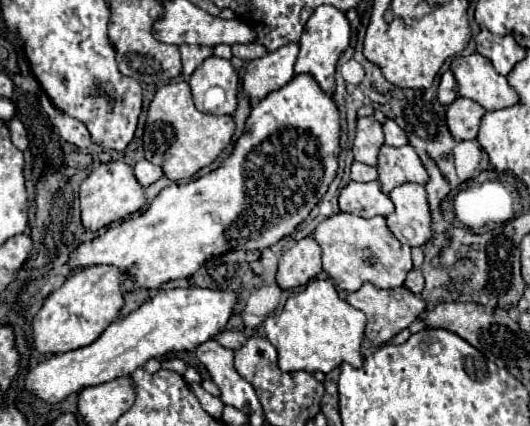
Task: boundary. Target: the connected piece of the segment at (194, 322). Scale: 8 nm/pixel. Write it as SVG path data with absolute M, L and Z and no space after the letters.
M159 290L139 310L125 318L117 318L93 344L65 354L55 354L37 368L29 370L25 384L45 402L61 402L81 388L97 386L119 376L129 376L149 358L165 356L173 350L195 350L199 344L225 328L225 322L233 314L235 300L237 294L225 290Z

